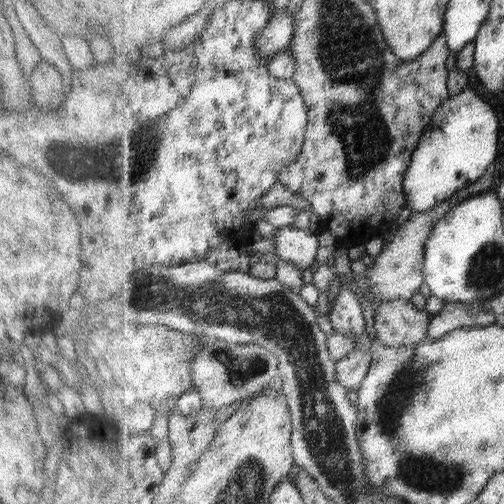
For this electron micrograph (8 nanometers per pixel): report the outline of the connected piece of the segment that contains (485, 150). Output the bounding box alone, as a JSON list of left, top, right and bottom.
[405,90,499,213]

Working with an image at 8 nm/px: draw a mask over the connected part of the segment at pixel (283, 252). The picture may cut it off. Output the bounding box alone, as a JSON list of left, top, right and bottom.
[275,225,319,268]

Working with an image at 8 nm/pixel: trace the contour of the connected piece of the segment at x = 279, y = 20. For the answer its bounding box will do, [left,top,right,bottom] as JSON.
[257,9,295,57]

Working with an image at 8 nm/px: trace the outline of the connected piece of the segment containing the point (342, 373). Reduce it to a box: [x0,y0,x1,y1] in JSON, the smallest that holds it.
[337,349,373,390]

